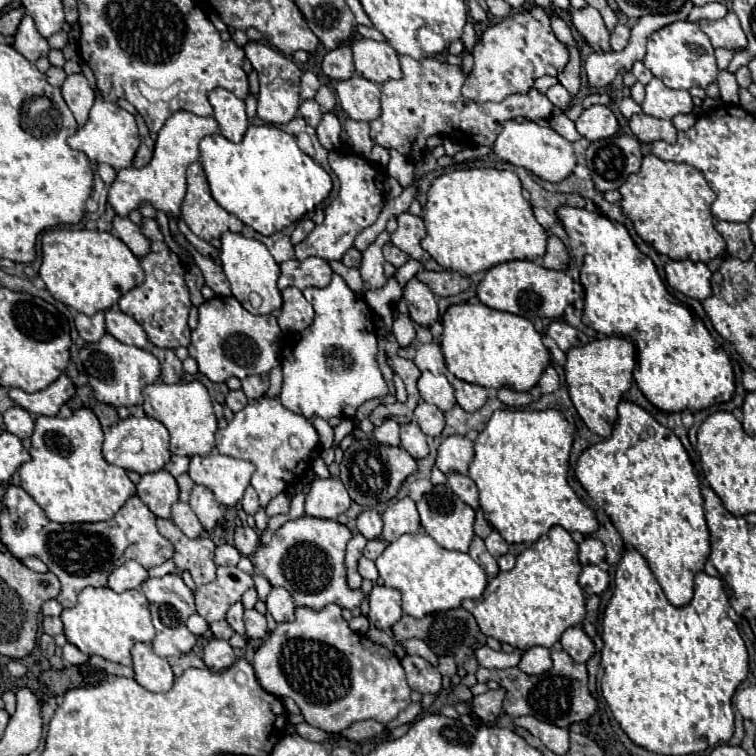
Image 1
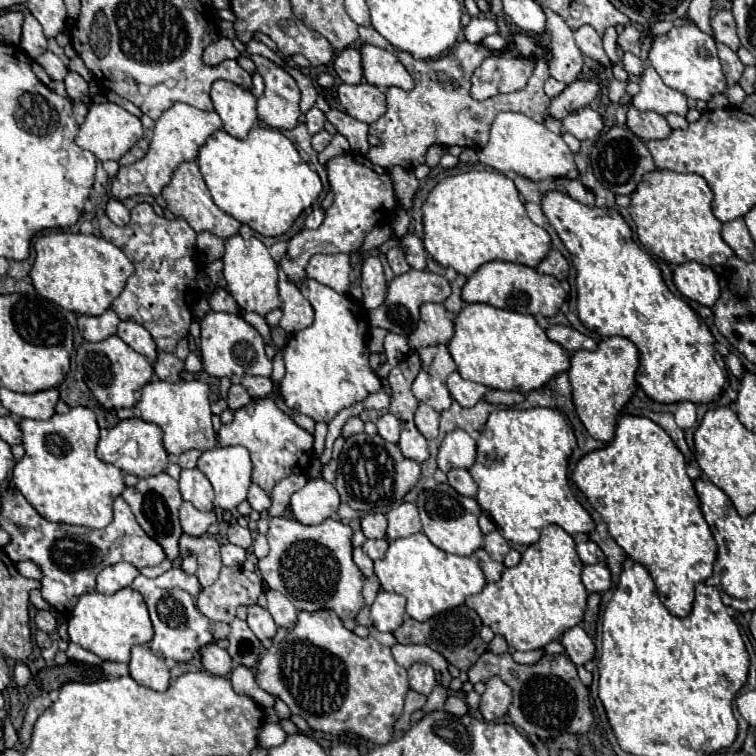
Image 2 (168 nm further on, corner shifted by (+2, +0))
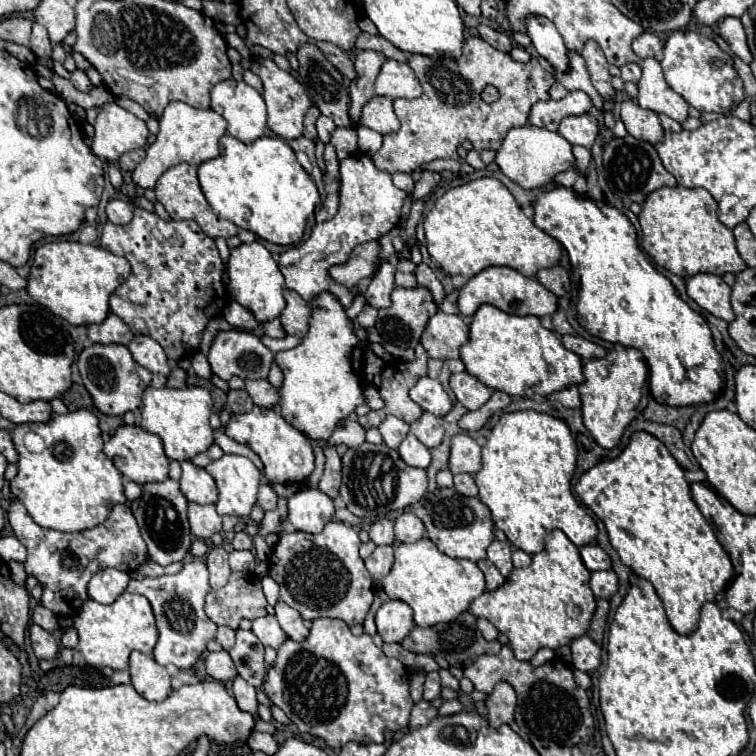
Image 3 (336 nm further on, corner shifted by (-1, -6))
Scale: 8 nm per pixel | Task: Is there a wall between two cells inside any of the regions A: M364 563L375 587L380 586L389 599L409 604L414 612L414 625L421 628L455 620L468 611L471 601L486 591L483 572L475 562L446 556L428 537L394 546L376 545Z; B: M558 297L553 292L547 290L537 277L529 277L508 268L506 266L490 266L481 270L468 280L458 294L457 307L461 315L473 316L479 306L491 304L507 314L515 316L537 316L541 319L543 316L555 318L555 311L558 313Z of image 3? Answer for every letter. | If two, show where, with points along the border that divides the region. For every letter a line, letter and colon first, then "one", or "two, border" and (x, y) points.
A: two, border (393, 546), (392, 565), (390, 570), (381, 579), (380, 586)
B: one

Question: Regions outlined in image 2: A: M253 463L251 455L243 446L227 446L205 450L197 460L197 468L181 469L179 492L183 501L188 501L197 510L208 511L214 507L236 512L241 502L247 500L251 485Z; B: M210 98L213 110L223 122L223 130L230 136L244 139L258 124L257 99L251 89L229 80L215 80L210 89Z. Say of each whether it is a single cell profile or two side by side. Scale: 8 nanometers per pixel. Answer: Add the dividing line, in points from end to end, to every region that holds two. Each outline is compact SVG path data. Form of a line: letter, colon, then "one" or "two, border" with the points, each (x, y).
A: two, border (197, 469), (204, 474), (212, 486), (214, 492), (213, 507)
B: one

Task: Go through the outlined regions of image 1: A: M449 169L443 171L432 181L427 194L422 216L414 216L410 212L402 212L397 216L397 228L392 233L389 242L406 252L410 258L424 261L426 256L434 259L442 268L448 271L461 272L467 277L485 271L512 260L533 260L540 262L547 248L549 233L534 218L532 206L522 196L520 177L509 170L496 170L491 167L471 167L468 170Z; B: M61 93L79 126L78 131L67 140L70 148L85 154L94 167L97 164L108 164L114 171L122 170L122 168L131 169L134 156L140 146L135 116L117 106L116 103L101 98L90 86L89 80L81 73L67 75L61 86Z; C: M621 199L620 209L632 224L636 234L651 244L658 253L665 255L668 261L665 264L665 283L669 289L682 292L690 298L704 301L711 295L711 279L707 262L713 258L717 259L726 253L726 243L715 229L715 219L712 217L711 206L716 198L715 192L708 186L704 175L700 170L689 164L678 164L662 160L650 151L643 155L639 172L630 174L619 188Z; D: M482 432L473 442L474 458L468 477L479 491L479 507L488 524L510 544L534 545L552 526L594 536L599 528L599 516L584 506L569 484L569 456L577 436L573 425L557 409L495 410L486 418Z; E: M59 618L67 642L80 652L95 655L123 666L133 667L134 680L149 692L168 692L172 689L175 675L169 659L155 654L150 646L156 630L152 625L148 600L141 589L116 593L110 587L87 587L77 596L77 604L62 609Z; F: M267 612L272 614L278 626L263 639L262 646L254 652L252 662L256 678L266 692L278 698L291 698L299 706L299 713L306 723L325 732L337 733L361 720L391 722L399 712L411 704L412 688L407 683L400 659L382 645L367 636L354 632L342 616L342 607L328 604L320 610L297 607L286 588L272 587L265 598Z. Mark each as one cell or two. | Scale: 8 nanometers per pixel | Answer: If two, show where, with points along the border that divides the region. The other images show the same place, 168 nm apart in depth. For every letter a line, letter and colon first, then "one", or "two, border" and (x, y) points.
A: two, border (422, 216), (426, 232), (420, 240), (420, 244), (426, 255)
B: two, border (96, 94), (93, 104), (89, 109), (87, 120), (81, 128)
C: two, border (668, 260), (670, 258), (690, 259), (705, 263)
D: one
E: two, border (148, 643), (138, 641), (131, 648), (130, 657), (133, 666)
F: two, border (296, 606), (293, 619), (278, 623)

